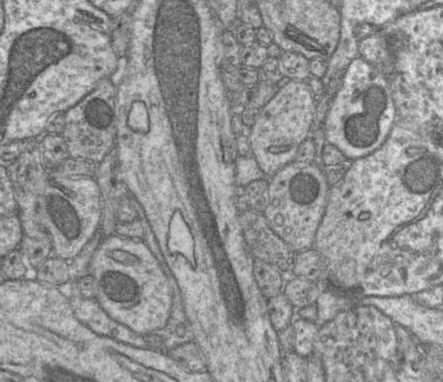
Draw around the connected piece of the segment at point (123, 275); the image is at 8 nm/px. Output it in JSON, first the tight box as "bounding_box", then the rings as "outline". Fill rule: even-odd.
{"bounding_box":[88,234,172,336],"outline":[[[116,234],[103,238],[91,258],[88,272],[97,284],[97,301],[110,318],[142,336],[166,326],[171,314],[172,288],[159,261],[143,240]],[[115,250],[136,256],[137,262],[114,260],[112,253]]]}

